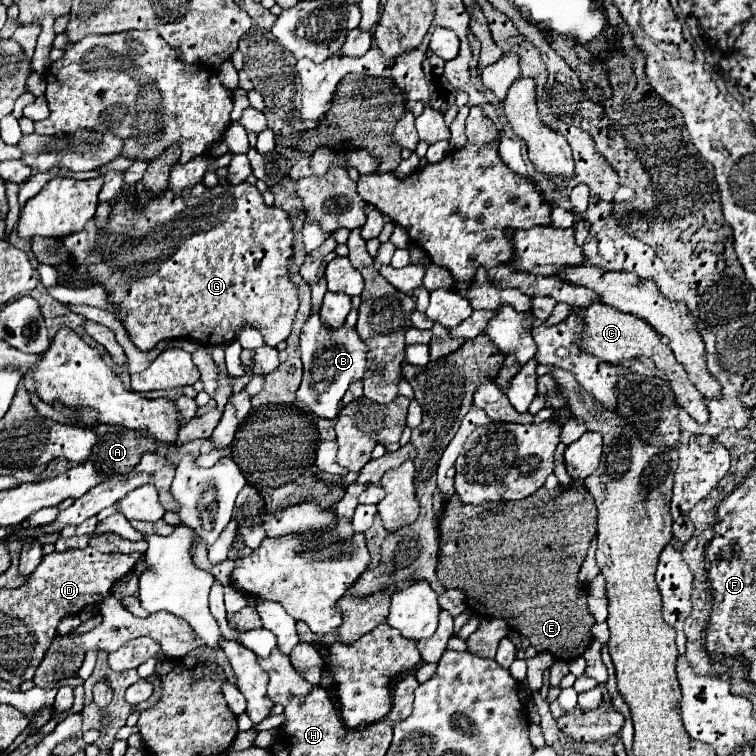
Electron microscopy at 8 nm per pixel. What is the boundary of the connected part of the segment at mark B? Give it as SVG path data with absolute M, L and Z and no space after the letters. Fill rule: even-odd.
M310 312L308 320L304 322L302 334L300 334L300 350L302 350L302 362L304 362L304 380L296 392L298 400L306 402L310 412L314 412L320 418L336 418L340 412L340 402L352 382L360 382L370 368L372 372L382 372L384 366L378 362L368 364L366 352L368 346L358 336L356 328L342 326L342 328L330 328L320 320L320 312Z

